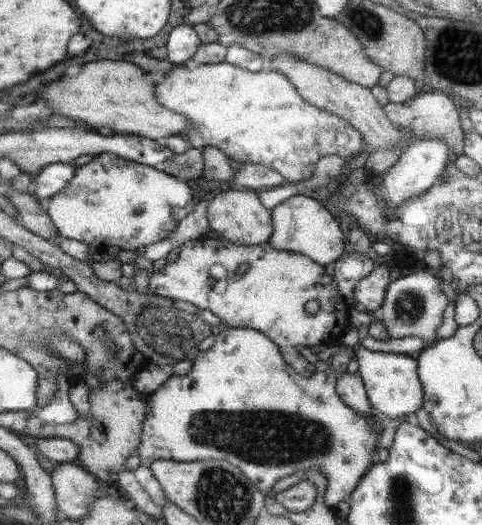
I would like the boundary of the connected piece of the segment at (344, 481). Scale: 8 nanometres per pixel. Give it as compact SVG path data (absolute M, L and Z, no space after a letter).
M223 327L221 332L215 336L214 345L206 350L201 351L200 355L196 356L196 359L189 362L192 364L192 370L187 375L170 376L153 392L151 397L152 405L150 409L147 409L146 417L143 421L143 433L141 435L141 443L137 451L137 455L140 456L142 466L151 468L152 463L157 460L169 460L181 463L189 463L205 460L217 460L230 463L232 466L238 467L244 476L255 484L255 487L262 491L265 495L272 494L272 487L280 480L288 477L294 477L312 467L320 467L323 475L327 478L328 488L324 499L328 507L337 506L340 501L349 500L350 496L359 486L363 476L367 474L368 464L374 454L374 449L379 448L378 441L381 439L381 434L373 431L374 417L364 417L360 415L358 411L348 407L344 403L343 398L336 391L336 379L337 375L330 368L329 361L322 361L318 355L313 353L311 349L304 346L298 346L298 351L305 355L305 358L316 365L316 372L311 376L303 375L300 373L294 365L288 363L288 360L282 352L280 352L280 346L274 342L274 340L268 338L263 332L256 331L254 328L233 328Z

